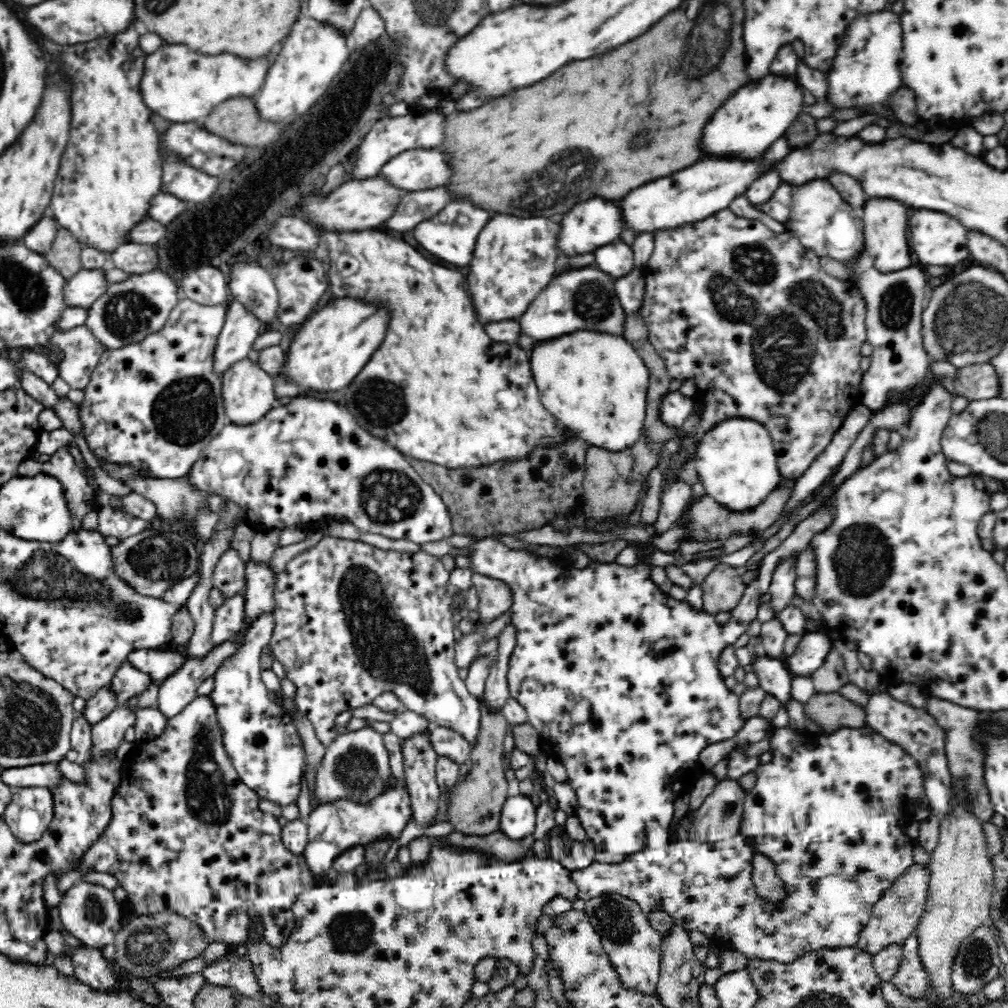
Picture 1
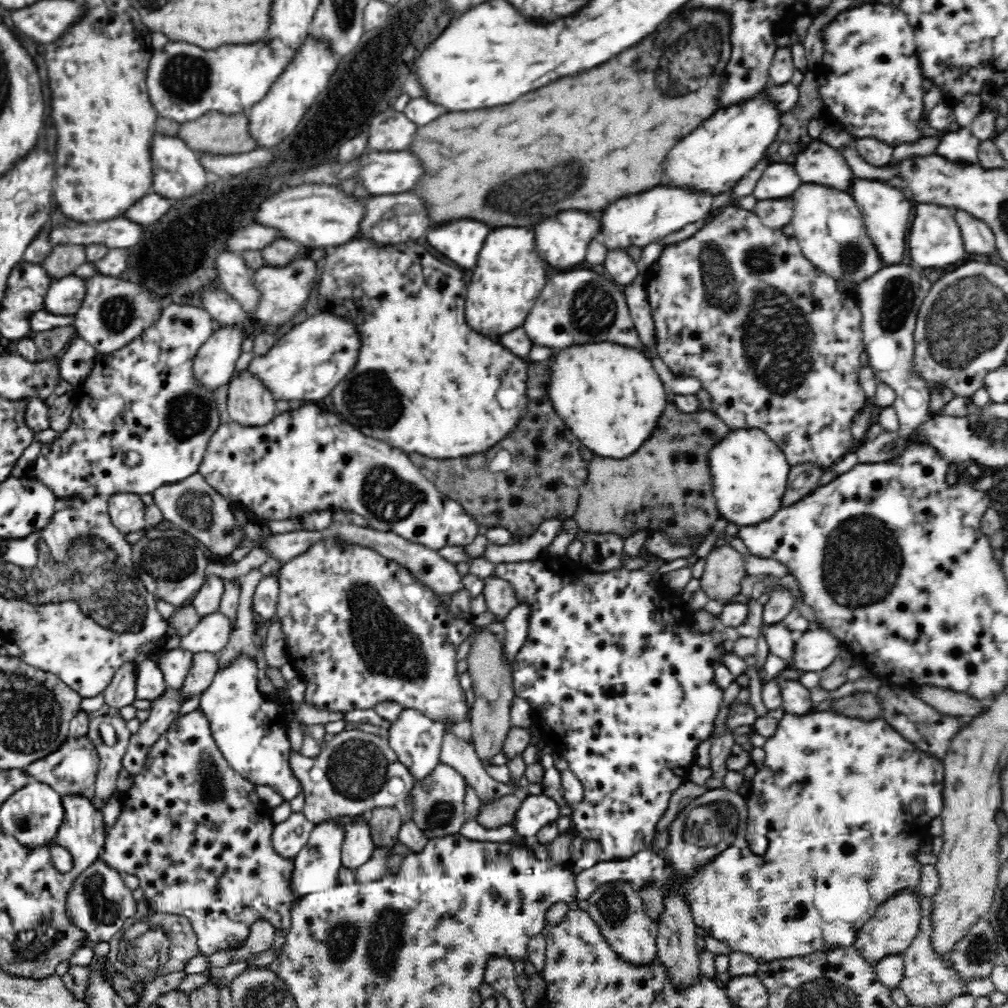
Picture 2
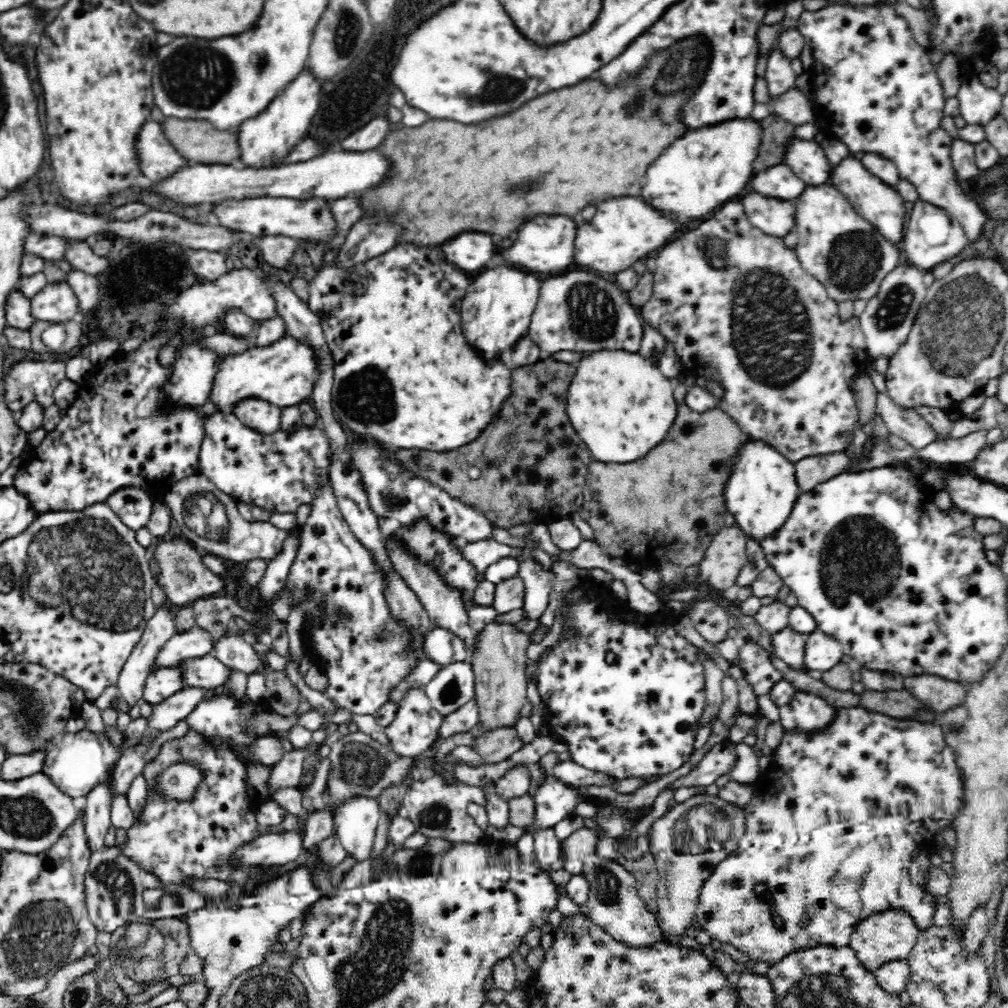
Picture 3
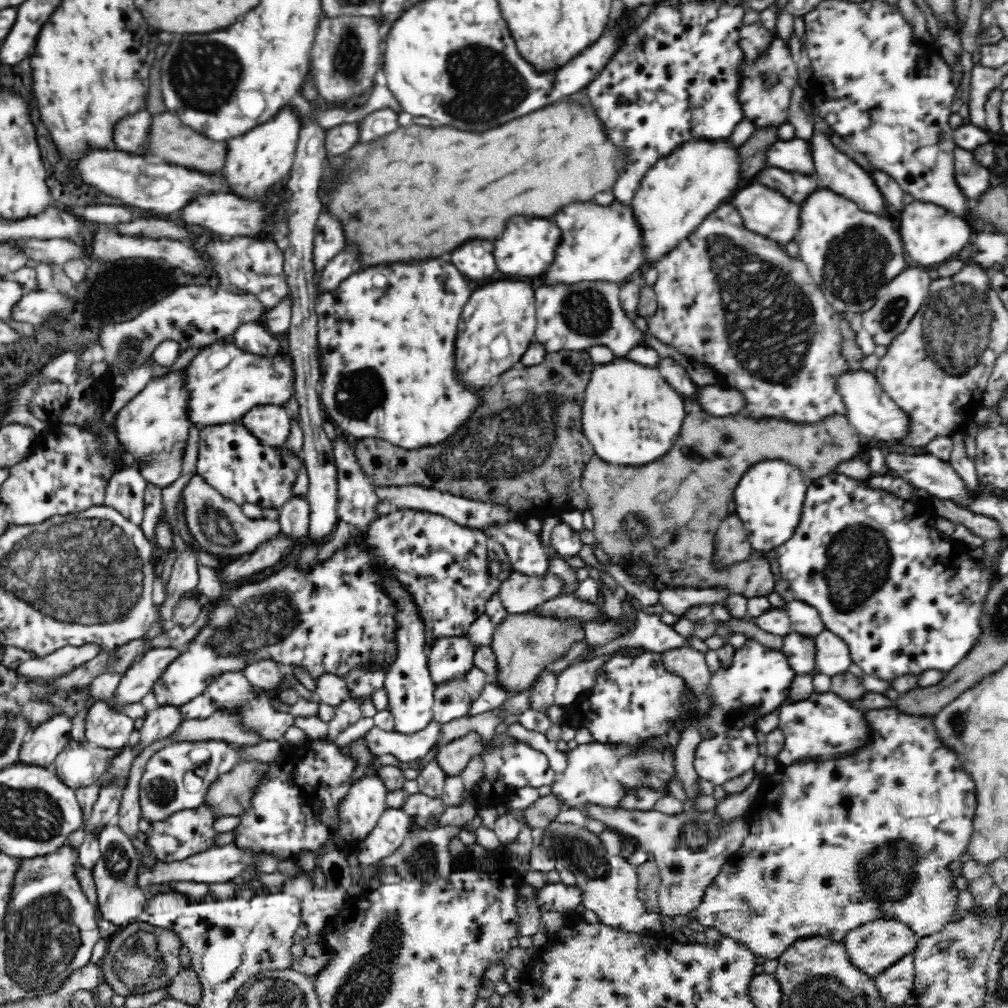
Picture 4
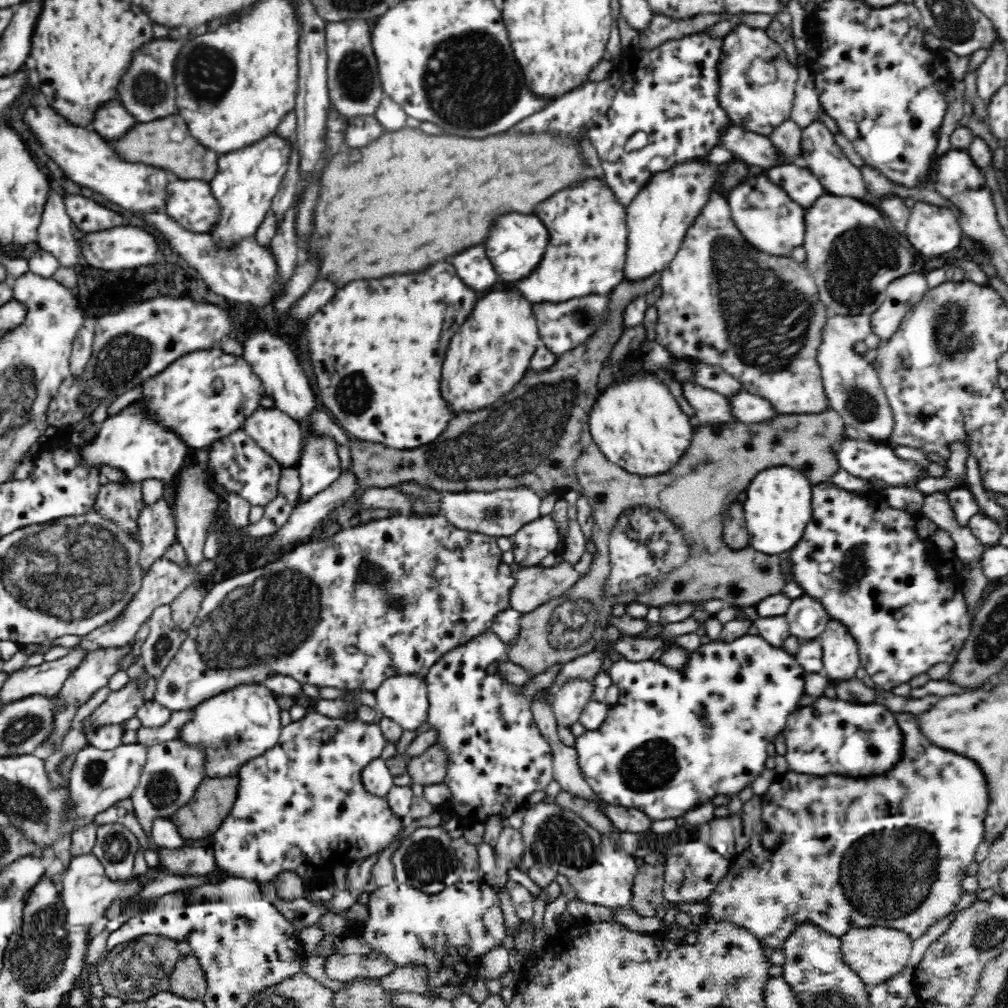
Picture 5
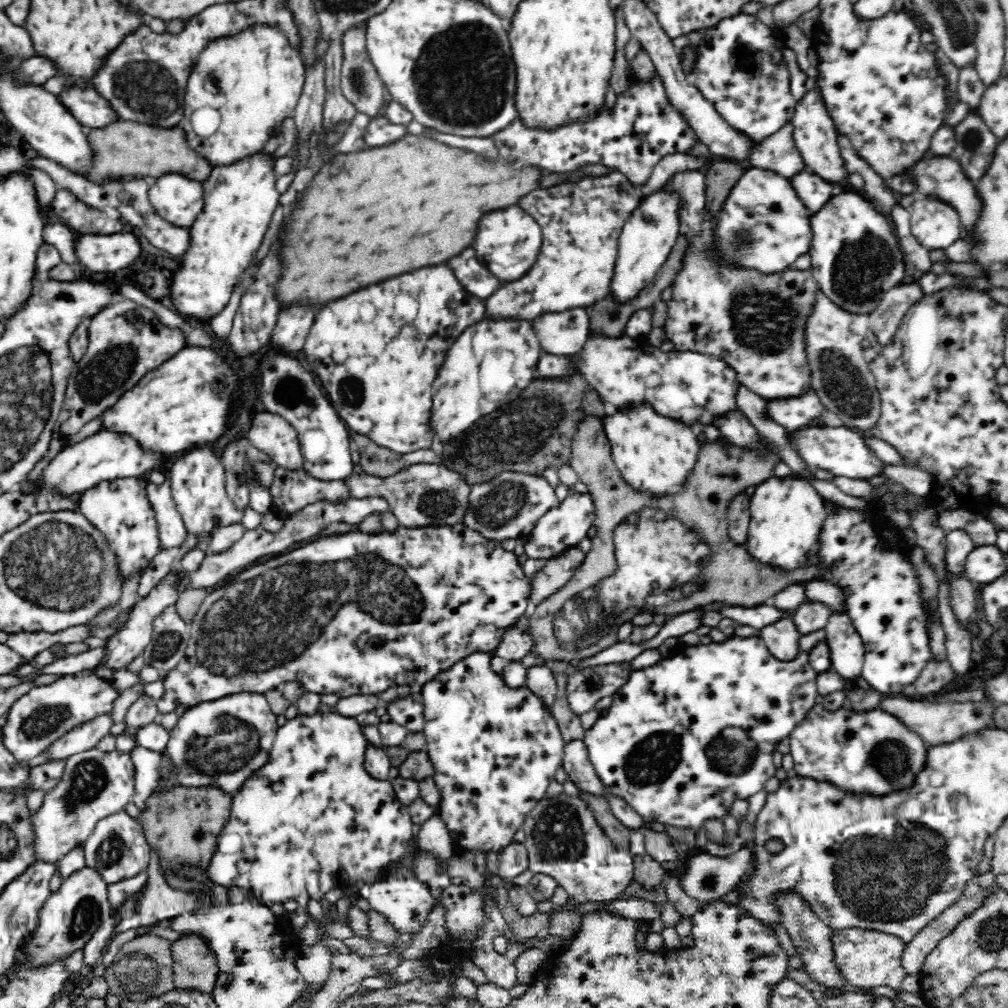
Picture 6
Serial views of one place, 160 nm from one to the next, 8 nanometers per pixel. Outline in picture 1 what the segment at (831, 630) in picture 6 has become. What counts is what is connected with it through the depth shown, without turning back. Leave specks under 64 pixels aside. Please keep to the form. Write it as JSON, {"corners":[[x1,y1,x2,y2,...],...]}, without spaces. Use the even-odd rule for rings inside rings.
{"corners":[[806,630,801,635,794,654,784,657,786,668,794,676,813,676,827,661,827,656,835,650,834,640,828,632]]}

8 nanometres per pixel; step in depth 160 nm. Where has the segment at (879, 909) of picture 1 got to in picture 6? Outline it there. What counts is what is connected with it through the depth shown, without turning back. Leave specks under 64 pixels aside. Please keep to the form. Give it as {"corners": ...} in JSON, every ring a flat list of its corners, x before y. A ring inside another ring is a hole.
{"corners":[[847,928,833,931,831,943,835,970,843,978,843,982,862,989,890,986,894,990,901,990,902,979,907,974,900,964,906,948,906,943,900,938,877,930]]}

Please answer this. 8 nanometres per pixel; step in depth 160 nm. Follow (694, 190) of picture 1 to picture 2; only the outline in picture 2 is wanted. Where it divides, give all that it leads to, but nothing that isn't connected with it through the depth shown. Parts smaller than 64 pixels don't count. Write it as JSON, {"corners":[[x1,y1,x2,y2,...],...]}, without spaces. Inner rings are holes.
{"corners":[[662,186,636,196,620,198,599,212,601,243,607,254,627,253,632,246,643,249,644,246,662,240,673,232,680,232,688,224,706,218,713,210,712,202,710,195,698,195,694,191,662,190]]}

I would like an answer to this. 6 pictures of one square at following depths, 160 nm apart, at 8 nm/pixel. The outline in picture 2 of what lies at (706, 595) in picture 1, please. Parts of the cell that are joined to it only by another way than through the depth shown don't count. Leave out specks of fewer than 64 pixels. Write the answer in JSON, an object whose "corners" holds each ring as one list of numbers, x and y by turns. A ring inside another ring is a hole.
{"corners":[[732,544,712,547,700,576,702,589,710,599,728,603,741,592,740,583,747,575,745,558]]}

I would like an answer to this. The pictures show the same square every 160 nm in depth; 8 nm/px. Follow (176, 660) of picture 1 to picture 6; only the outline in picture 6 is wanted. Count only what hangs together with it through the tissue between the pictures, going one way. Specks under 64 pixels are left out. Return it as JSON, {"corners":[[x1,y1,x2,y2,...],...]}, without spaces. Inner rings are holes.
{"corners":[[255,693,234,694,216,701,200,702,187,707,186,712,174,723,174,728,169,731,168,744,163,751,163,756,169,762,165,774,167,784,175,788,211,786,234,797,242,790,242,786,250,776,254,776,270,762,273,743,278,729,281,728,276,718,264,695]]}

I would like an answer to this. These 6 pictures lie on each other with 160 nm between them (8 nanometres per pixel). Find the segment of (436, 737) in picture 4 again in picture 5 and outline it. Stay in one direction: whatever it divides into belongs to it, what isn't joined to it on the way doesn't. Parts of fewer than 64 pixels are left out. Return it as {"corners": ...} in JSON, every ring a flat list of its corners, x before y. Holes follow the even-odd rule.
{"corners":[[316,711,306,713,304,718,300,720,291,721,287,726,283,726,280,732,280,738,278,742,270,748,266,753,254,760,250,760,248,764,242,766,240,772,238,772,238,782,237,782,237,795,236,800,233,804,230,814,226,816,222,824,219,826,218,830,213,834,214,839,210,843,212,852,214,853,215,869,204,876,180,876,180,875,170,875,166,873,164,869,160,866,150,867,143,875,141,880,141,885,139,889,129,898,130,904,132,906,140,906,140,908,146,908,146,910,151,910,154,906,154,902,166,894,174,894,181,890,188,890,188,888,201,888,205,886,204,884,215,884,218,882,225,882,226,878,243,878,243,880,254,881,261,885,263,891,265,891,265,896,270,892,275,892,274,880,285,874,286,872,293,872,296,876,299,876,310,889,315,888,329,888,337,889,343,886,342,875,345,869,354,866,354,864,360,864,364,860,368,860,370,856,378,856,382,854,394,840,396,836,402,832,402,826,404,826,405,818,401,818,398,814,393,812,393,808,390,807,389,800,384,795,374,795,366,789,364,781,362,781,362,770,363,768,376,757,380,757,383,749,388,742,383,738,382,732,378,725,373,723,365,723,360,721,360,719,354,720,340,720,340,718,330,718,328,716,323,716,318,714]]}

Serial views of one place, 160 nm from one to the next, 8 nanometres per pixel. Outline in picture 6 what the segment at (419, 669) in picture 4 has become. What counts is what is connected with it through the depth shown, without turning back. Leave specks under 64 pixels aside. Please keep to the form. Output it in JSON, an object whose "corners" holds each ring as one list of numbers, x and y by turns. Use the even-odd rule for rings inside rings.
{"corners":[[420,693,396,698,388,704,389,720,406,728,408,732,420,732,424,728,423,699]]}

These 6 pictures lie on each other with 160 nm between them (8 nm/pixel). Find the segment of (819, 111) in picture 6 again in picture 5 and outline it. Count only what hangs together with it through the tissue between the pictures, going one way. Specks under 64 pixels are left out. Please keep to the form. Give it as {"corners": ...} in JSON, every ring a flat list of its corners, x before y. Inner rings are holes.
{"corners":[[814,119,801,130,801,151,804,162,808,162,810,172,816,174,828,192,832,192,832,194,854,194,854,198,860,198,860,200,869,194,863,176,860,174,860,168,852,166,842,147,836,143,834,135,830,133,820,119]]}

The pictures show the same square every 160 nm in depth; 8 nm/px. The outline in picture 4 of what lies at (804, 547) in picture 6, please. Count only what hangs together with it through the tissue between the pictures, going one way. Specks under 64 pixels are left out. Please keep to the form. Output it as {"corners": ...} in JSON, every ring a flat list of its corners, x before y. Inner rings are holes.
{"corners":[[764,460,747,470,734,490,733,500,754,551,776,549,794,536,808,490,809,481,802,472,783,460]]}

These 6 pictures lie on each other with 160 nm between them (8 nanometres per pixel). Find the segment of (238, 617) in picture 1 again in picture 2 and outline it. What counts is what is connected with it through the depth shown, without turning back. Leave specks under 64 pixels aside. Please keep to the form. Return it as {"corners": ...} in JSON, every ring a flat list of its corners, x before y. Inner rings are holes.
{"corners":[[216,611,201,617,200,622,188,634,170,639,167,646,177,647,193,654,217,653,228,644,229,640,228,619]]}

